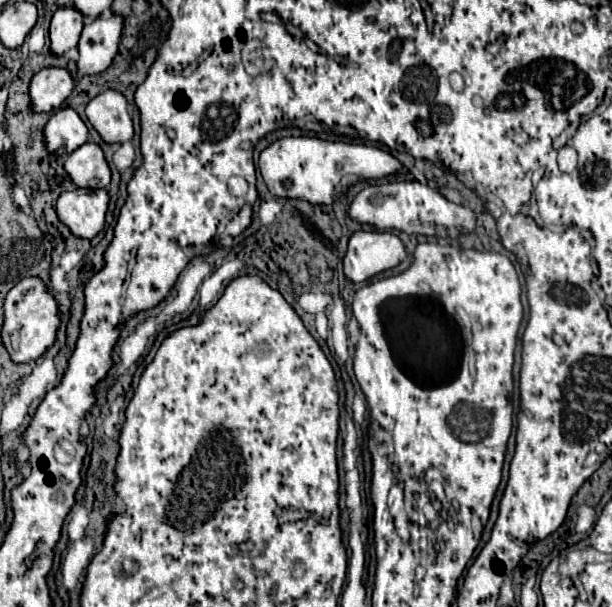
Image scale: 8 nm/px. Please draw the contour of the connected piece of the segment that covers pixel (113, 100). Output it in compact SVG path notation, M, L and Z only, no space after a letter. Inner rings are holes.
M117 90L95 96L85 106L85 116L107 144L121 144L133 138L133 122L127 112L127 100Z

